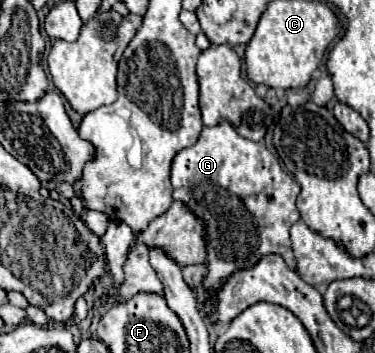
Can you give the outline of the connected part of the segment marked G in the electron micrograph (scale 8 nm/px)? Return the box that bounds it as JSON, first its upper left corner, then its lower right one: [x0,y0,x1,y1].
[171,122,301,292]

